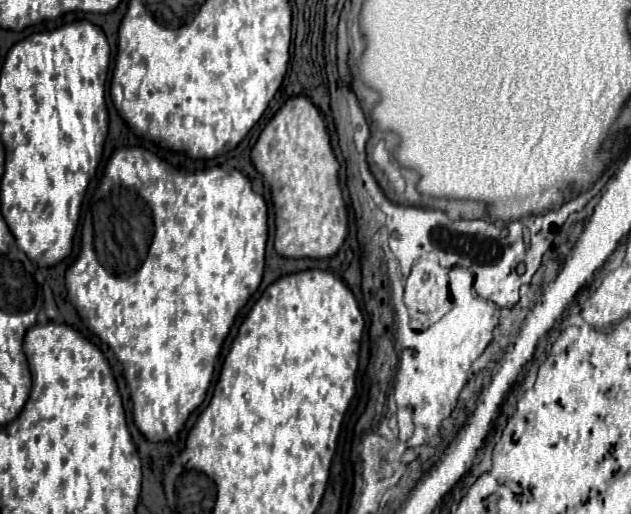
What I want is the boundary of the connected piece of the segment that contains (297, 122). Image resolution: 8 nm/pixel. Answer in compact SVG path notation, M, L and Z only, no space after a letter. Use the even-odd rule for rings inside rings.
M291 97L271 119L271 123L261 133L261 139L251 151L255 169L265 177L271 187L271 201L275 207L275 251L289 259L325 259L333 257L347 237L347 209L339 189L337 173L339 163L329 143L329 134L317 107L307 97Z

